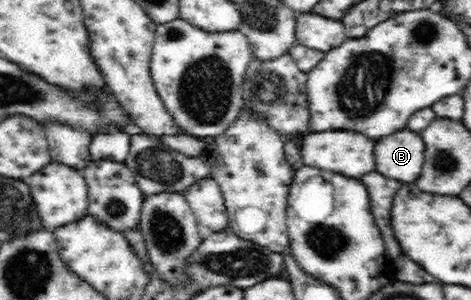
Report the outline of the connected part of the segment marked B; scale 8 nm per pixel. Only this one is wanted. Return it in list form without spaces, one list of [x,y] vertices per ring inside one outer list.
[[[407,128],[381,138],[379,148],[375,148],[376,171],[401,183],[415,183],[419,179],[424,159],[421,134]]]

